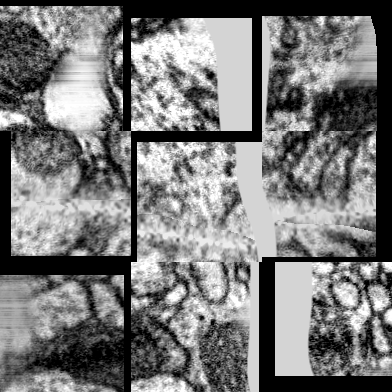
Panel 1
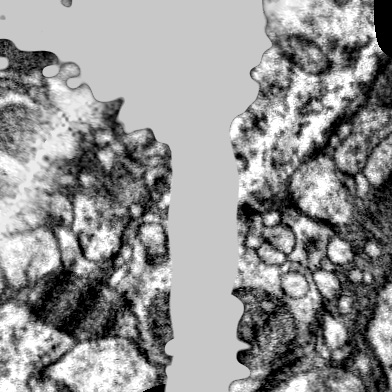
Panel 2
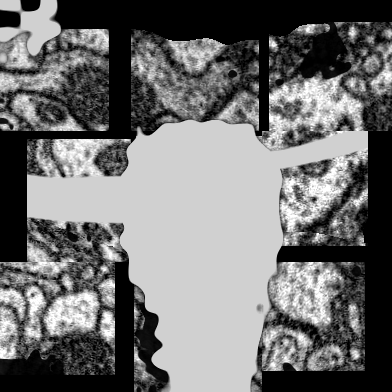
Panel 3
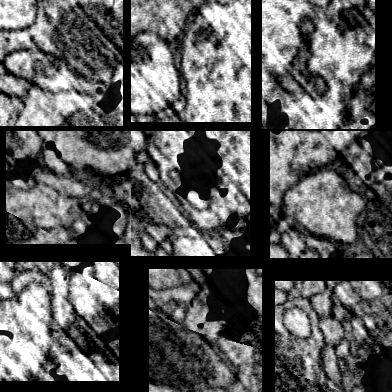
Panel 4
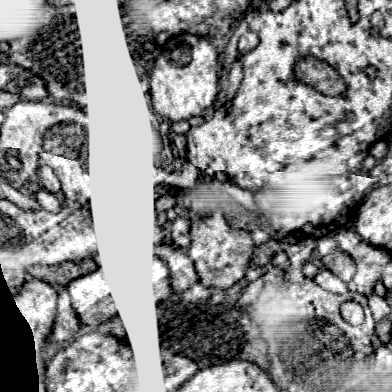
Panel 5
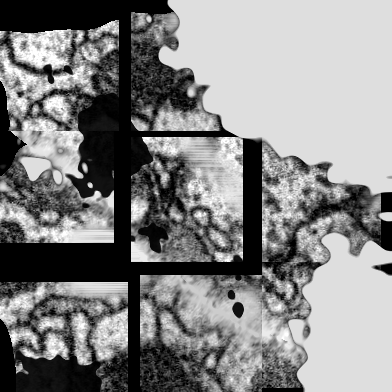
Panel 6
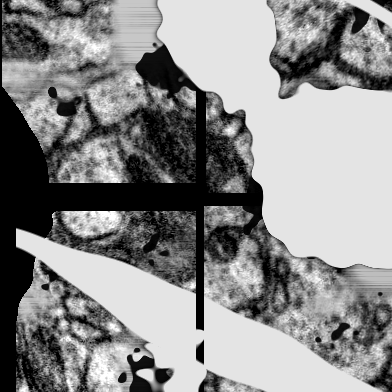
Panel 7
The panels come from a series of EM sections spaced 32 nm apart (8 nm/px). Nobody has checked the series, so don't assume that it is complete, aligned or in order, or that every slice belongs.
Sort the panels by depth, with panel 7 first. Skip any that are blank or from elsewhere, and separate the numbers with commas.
7, 5, 2, 1, 4, 6, 3

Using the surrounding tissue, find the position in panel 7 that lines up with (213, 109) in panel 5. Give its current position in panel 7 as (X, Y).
(265, 301)

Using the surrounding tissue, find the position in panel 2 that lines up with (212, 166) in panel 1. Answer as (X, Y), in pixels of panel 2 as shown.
(283, 127)

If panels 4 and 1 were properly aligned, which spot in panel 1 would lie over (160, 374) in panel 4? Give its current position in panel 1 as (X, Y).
(95, 376)

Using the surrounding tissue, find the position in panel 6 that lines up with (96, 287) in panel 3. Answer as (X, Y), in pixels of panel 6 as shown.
(152, 290)

